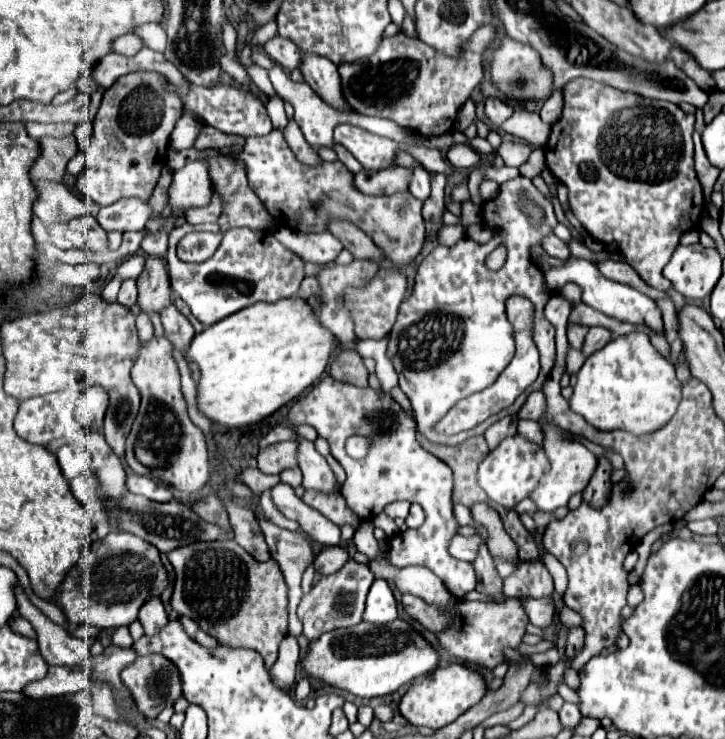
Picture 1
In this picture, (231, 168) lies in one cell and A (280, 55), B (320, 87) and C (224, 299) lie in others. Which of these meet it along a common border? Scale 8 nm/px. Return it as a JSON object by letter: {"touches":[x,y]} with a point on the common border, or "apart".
{"A":"apart","B":"apart","C":{"touches":[241,227]}}

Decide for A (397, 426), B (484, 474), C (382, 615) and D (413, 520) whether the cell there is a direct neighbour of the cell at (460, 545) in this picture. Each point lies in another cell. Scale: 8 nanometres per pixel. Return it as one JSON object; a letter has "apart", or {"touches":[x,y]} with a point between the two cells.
{"A":{"touches":[453,555]},"B":"apart","C":"apart","D":"apart"}

